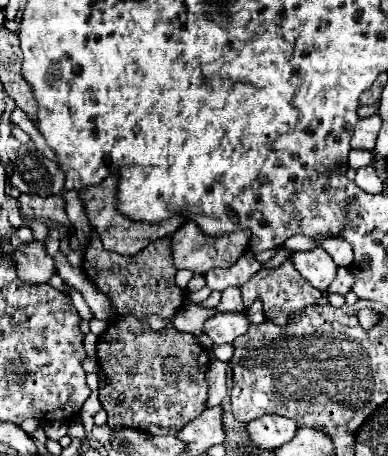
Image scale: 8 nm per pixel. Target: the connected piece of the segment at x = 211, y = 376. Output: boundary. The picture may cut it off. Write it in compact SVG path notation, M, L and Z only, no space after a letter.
M214 360L206 380L208 380L208 406L218 406L226 396L226 368L222 360Z

